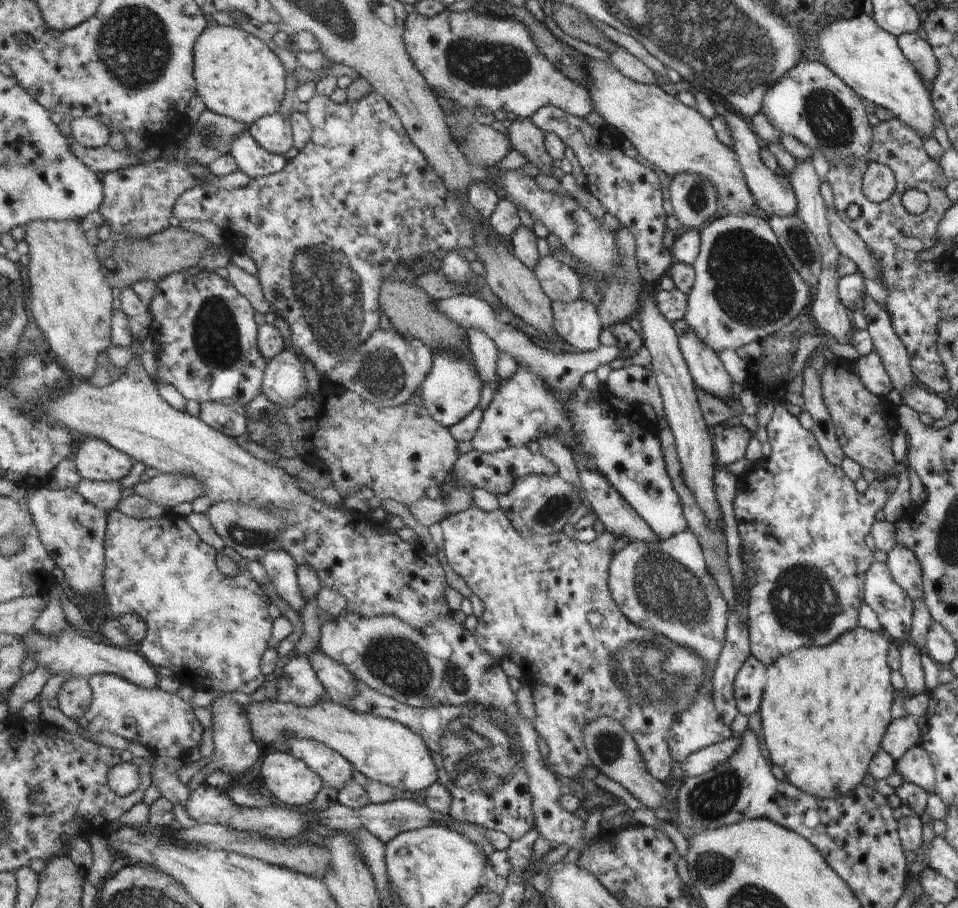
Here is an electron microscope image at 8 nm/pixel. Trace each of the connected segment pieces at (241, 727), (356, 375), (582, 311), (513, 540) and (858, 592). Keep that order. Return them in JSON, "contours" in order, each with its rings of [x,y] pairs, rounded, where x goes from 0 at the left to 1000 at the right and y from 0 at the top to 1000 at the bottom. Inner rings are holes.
{"contours":[[[[223,769],[219,778],[223,826],[216,840],[211,843],[210,848],[201,854],[200,858],[194,863],[195,868],[199,870],[209,866],[215,854],[222,852],[227,848],[237,851],[243,862],[246,862],[248,855],[252,855],[258,848],[262,848],[262,844],[266,839],[270,839],[270,833],[272,833],[272,824],[268,822],[268,815],[265,813],[262,797],[259,794],[259,786],[255,784],[254,778],[245,775],[237,769]]],[[[396,362],[370,389],[368,394],[341,413],[341,419],[361,430],[376,434],[394,448],[413,448],[427,444],[431,433],[441,427],[448,414],[453,398],[453,388],[437,373],[426,373],[414,362]]],[[[611,329],[594,333],[576,331],[582,369],[605,387],[627,383],[630,357],[624,339]]],[[[602,504],[600,507],[608,529],[611,546],[615,550],[615,553],[618,555],[618,558],[624,566],[625,570],[630,572],[632,586],[623,590],[618,598],[604,599],[602,595],[594,593],[590,586],[577,587],[569,590],[556,589],[555,591],[547,591],[544,590],[544,587],[538,581],[537,577],[531,573],[531,569],[526,565],[524,559],[513,564],[506,564],[506,562],[502,562],[496,557],[486,563],[481,563],[476,567],[469,567],[459,576],[462,586],[463,610],[472,628],[481,634],[491,650],[505,663],[505,674],[499,683],[499,687],[494,696],[501,713],[520,727],[529,724],[542,733],[546,742],[544,750],[550,753],[555,762],[557,778],[561,784],[561,791],[558,792],[558,795],[556,795],[557,801],[572,822],[572,839],[577,850],[598,859],[598,856],[600,855],[608,855],[606,848],[609,848],[611,844],[619,844],[616,839],[616,833],[612,824],[610,801],[614,800],[615,796],[622,795],[623,792],[630,791],[630,789],[639,789],[648,795],[648,797],[651,797],[652,802],[656,802],[656,805],[659,807],[659,811],[665,816],[677,850],[682,855],[685,855],[689,860],[698,861],[698,852],[700,852],[700,846],[703,846],[703,840],[705,839],[697,816],[700,809],[700,803],[704,798],[705,790],[709,785],[718,781],[729,765],[732,754],[735,752],[735,738],[737,731],[723,715],[701,706],[696,699],[687,697],[683,694],[669,692],[667,688],[659,685],[651,675],[648,674],[648,671],[641,662],[638,649],[636,648],[636,622],[639,620],[640,607],[645,593],[648,593],[648,590],[654,590],[654,593],[661,598],[664,598],[665,596],[670,598],[681,598],[690,593],[688,593],[687,588],[680,581],[680,578],[646,544],[646,542],[644,542],[644,540],[640,537],[623,517],[615,517],[612,513],[610,506]],[[616,672],[617,674],[623,673],[629,681],[626,693],[619,692],[619,689],[615,687],[613,676],[615,676]]],[[[807,445],[807,456],[800,467],[800,486],[804,491],[804,501],[785,509],[782,520],[768,525],[768,536],[763,551],[765,568],[769,577],[769,588],[775,606],[775,617],[788,628],[786,639],[781,650],[779,662],[781,704],[784,706],[784,722],[789,725],[796,733],[804,732],[812,722],[817,722],[826,716],[840,713],[856,713],[868,708],[877,698],[895,689],[895,672],[901,663],[902,634],[904,628],[912,618],[910,608],[905,605],[901,593],[907,588],[909,577],[913,575],[911,569],[915,562],[920,562],[926,553],[929,543],[924,539],[924,528],[911,526],[906,529],[905,537],[898,543],[886,526],[880,521],[878,514],[865,511],[854,492],[853,486],[846,472],[838,472],[831,459],[826,458],[816,445]]]]}

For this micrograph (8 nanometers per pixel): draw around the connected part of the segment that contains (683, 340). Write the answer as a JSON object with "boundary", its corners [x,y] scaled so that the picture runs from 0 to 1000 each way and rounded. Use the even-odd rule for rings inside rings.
{"boundary":[[[710,352],[703,359],[706,361],[715,396],[718,398],[722,417],[732,430],[757,442],[762,436],[764,421],[748,394],[749,390],[724,369],[717,352]]]}

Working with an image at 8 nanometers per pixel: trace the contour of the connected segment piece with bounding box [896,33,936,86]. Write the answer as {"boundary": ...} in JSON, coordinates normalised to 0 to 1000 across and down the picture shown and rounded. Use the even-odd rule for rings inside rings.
{"boundary":[[[943,36],[935,41],[935,47],[943,62],[954,73],[959,86],[970,94],[977,83],[977,64],[971,51],[957,36]]]}

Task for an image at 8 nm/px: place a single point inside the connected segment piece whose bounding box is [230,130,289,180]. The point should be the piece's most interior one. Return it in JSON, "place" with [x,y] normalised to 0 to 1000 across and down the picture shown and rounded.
{"place":[264,175]}

